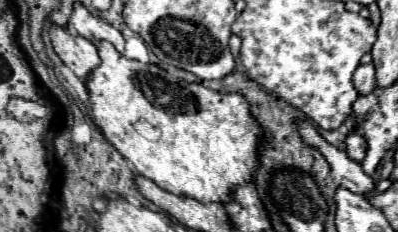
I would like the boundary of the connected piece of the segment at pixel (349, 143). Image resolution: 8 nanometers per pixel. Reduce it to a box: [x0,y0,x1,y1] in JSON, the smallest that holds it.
[345,133,367,163]

